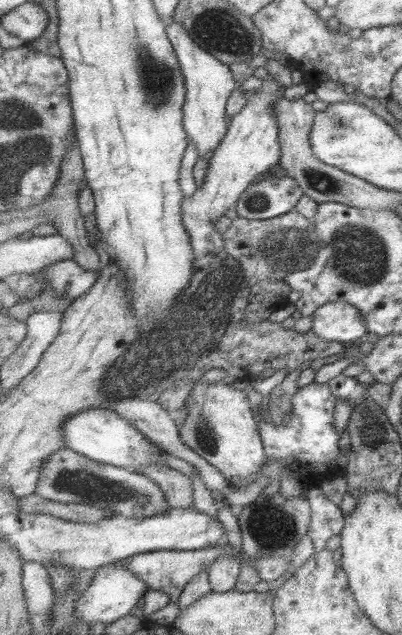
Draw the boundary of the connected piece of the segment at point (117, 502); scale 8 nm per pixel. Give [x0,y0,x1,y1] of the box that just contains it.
[37,448,170,519]

